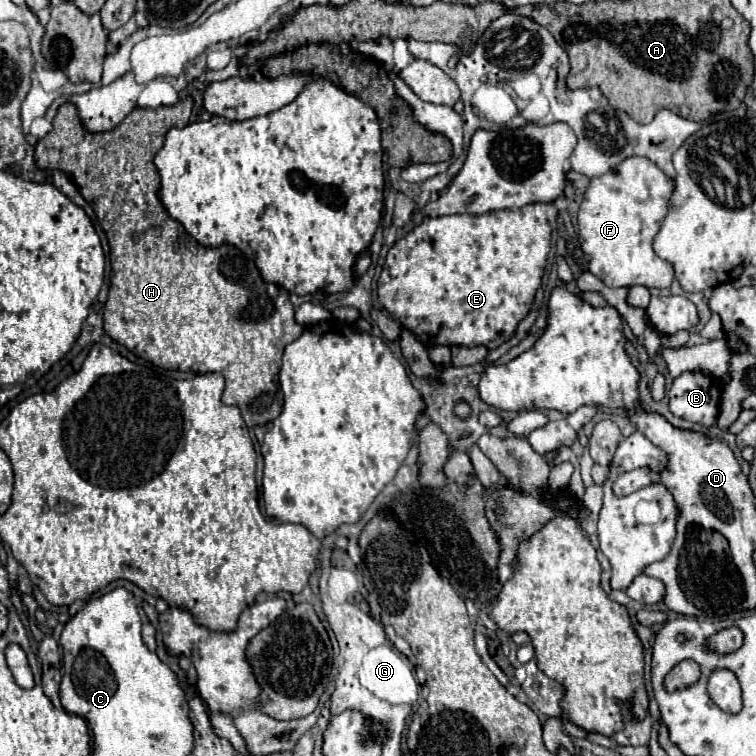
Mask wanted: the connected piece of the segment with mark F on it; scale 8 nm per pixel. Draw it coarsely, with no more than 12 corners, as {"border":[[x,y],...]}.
{"border":[[630,156],[578,210],[588,270],[606,286],[670,288],[652,240],[674,182]]}

